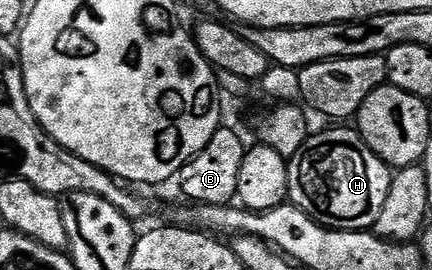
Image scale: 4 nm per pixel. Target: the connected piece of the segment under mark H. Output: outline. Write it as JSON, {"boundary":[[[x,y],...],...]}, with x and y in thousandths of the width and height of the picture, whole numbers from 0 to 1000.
{"boundary":[[[766,467],[759,489],[738,489],[713,500],[711,519],[694,552],[688,556],[681,581],[664,593],[664,741],[681,756],[683,767],[694,770],[718,815],[731,815],[745,844],[775,844],[785,859],[838,859],[843,852],[866,848],[873,815],[873,793],[882,785],[882,763],[891,756],[891,733],[900,719],[900,689],[905,685],[905,659],[910,630],[882,585],[873,585],[873,570],[863,570],[863,556],[854,556],[847,526],[831,507],[829,485],[803,478],[803,467]]]}

